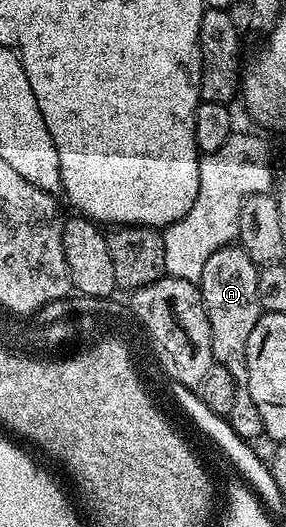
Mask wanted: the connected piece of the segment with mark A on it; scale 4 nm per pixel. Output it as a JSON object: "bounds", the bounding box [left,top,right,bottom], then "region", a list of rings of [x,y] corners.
{"bounds":[198,246,264,442],"region":[[[229,246],[211,254],[202,267],[202,276],[198,287],[200,297],[210,324],[210,350],[212,359],[230,370],[236,379],[237,387],[234,406],[230,406],[226,417],[227,427],[234,434],[249,442],[256,442],[264,436],[262,414],[248,393],[248,371],[246,370],[246,342],[250,342],[250,333],[262,314],[262,305],[258,302],[258,265],[245,254],[239,246]]]}

